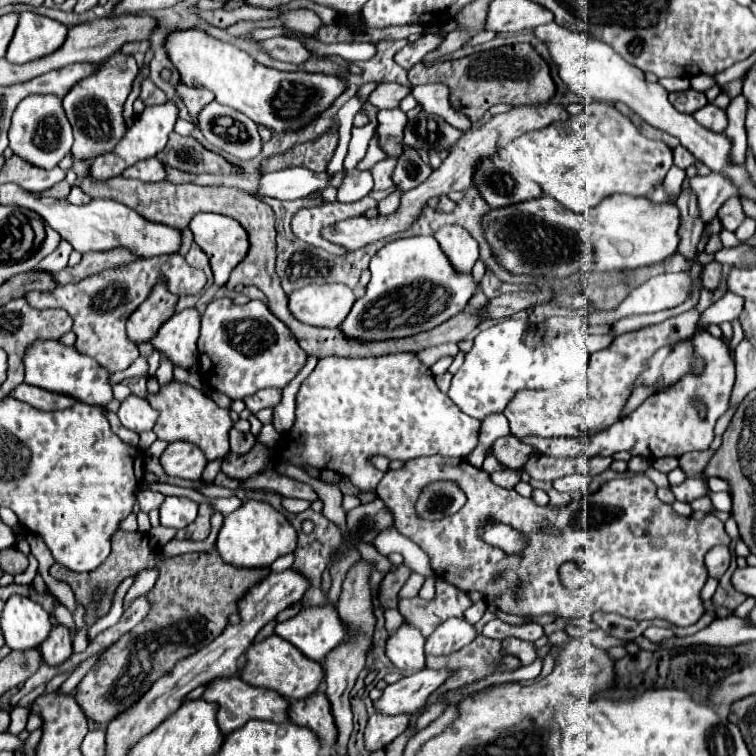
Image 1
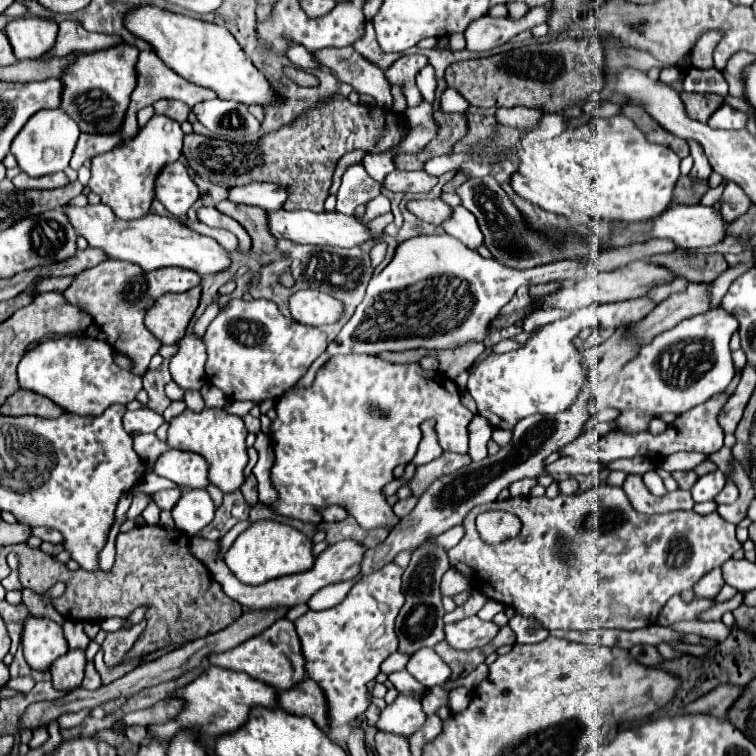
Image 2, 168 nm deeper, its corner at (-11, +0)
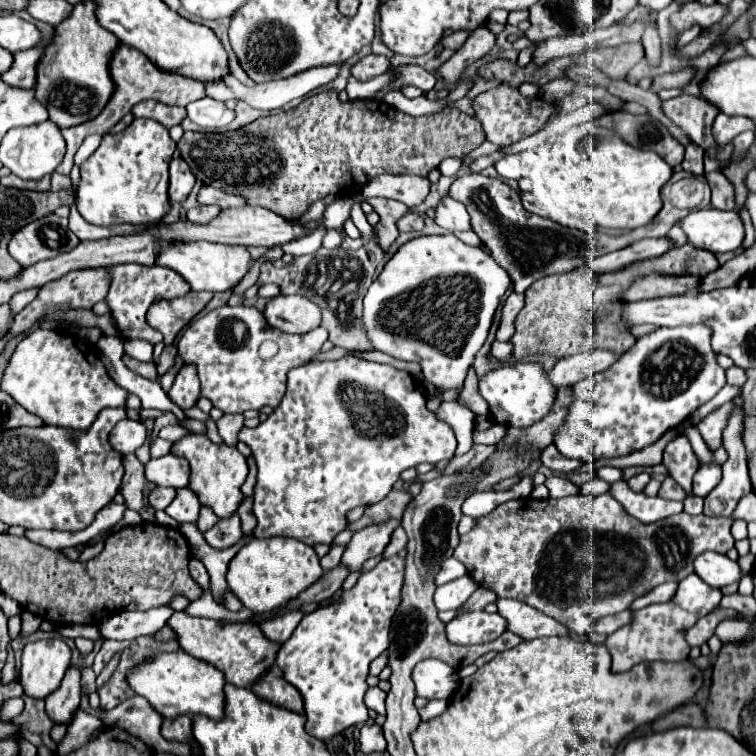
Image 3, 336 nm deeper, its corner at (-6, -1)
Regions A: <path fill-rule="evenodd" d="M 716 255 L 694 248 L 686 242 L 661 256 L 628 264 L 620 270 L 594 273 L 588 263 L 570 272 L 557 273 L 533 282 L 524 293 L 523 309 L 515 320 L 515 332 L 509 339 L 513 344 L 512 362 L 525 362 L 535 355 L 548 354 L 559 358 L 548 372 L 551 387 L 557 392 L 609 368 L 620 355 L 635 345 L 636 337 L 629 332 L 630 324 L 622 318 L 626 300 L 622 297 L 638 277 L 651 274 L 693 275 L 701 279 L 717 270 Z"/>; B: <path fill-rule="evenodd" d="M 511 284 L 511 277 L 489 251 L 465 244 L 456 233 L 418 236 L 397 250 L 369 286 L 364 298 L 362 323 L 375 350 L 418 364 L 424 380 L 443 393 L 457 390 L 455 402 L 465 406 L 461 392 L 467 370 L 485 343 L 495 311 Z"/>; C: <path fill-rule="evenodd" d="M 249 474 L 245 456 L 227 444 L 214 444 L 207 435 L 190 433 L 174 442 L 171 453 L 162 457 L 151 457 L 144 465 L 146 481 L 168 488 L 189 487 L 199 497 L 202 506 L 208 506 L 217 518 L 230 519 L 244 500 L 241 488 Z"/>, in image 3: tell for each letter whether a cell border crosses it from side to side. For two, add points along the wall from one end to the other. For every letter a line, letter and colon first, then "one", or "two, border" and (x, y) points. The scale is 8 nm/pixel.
A: two, border (619, 355), (607, 349), (595, 349), (574, 353), (559, 359)
B: one
C: two, border (171, 453), (183, 457), (188, 463), (188, 486)

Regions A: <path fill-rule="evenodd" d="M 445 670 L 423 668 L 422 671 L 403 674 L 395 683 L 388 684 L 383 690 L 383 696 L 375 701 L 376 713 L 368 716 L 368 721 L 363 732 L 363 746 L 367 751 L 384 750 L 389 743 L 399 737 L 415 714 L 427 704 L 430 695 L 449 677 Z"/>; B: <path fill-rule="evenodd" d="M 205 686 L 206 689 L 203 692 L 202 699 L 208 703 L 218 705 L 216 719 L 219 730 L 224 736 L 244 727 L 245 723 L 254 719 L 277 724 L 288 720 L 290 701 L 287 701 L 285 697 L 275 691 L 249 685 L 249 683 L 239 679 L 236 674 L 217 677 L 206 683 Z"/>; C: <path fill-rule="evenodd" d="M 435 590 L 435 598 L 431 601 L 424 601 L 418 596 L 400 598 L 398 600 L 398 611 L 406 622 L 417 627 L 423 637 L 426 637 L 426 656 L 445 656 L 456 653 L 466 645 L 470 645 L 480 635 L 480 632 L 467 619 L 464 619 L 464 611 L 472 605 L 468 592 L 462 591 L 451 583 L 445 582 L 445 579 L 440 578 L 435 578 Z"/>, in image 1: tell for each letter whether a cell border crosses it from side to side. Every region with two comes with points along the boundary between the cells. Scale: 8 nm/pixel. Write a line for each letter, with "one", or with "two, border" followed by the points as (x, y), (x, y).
A: two, border (376, 713), (381, 712), (390, 716), (401, 713), (407, 714), (410, 717)
B: one
C: two, border (463, 618), (447, 618), (426, 638)

